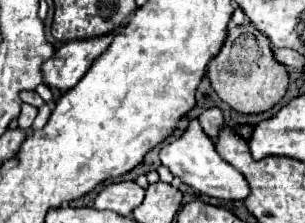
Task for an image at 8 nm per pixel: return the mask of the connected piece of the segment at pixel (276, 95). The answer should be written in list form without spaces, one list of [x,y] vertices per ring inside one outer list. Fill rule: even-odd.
[[[234,28],[228,29],[228,34],[222,50],[218,56],[214,56],[208,64],[208,80],[212,84],[212,88],[216,90],[216,94],[234,110],[244,112],[244,114],[258,114],[264,110],[270,110],[276,102],[282,100],[286,86],[288,86],[288,72],[286,66],[282,66],[280,62],[274,62],[274,50],[272,50],[272,42],[258,32],[260,40],[254,38],[254,50],[250,50],[250,46],[242,46],[242,42],[238,42],[236,32],[232,34]]]

